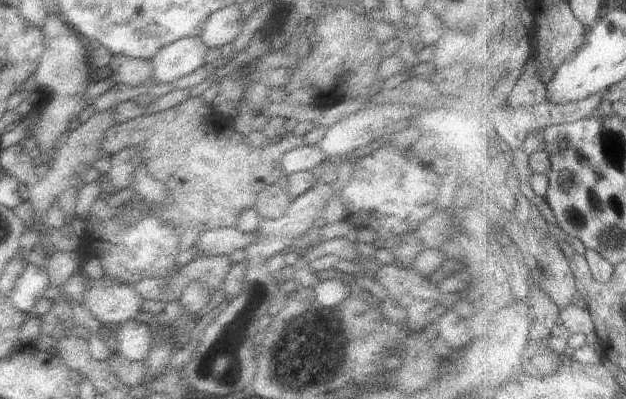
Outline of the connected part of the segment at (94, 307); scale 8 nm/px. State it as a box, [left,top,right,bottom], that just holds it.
[82,283,143,325]

